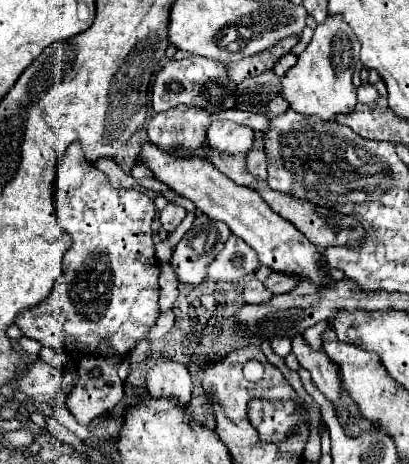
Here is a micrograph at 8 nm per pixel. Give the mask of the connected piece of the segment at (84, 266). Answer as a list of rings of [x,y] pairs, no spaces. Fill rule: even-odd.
[[[76,142],[60,160],[58,198],[60,222],[74,240],[60,278],[66,284],[56,282],[48,298],[16,316],[16,324],[24,336],[74,358],[78,382],[68,394],[68,410],[78,424],[88,426],[94,418],[112,412],[122,400],[124,386],[116,374],[118,364],[148,338],[160,314],[160,266],[152,242],[156,206],[150,196],[136,188],[114,190],[98,168],[88,166]],[[94,366],[102,368],[100,378],[88,378],[88,370]]]

